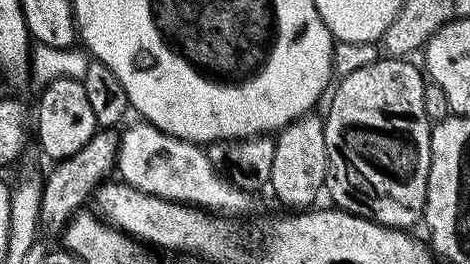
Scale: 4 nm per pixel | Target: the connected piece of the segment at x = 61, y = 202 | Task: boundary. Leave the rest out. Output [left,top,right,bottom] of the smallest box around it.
[40,128,120,234]

